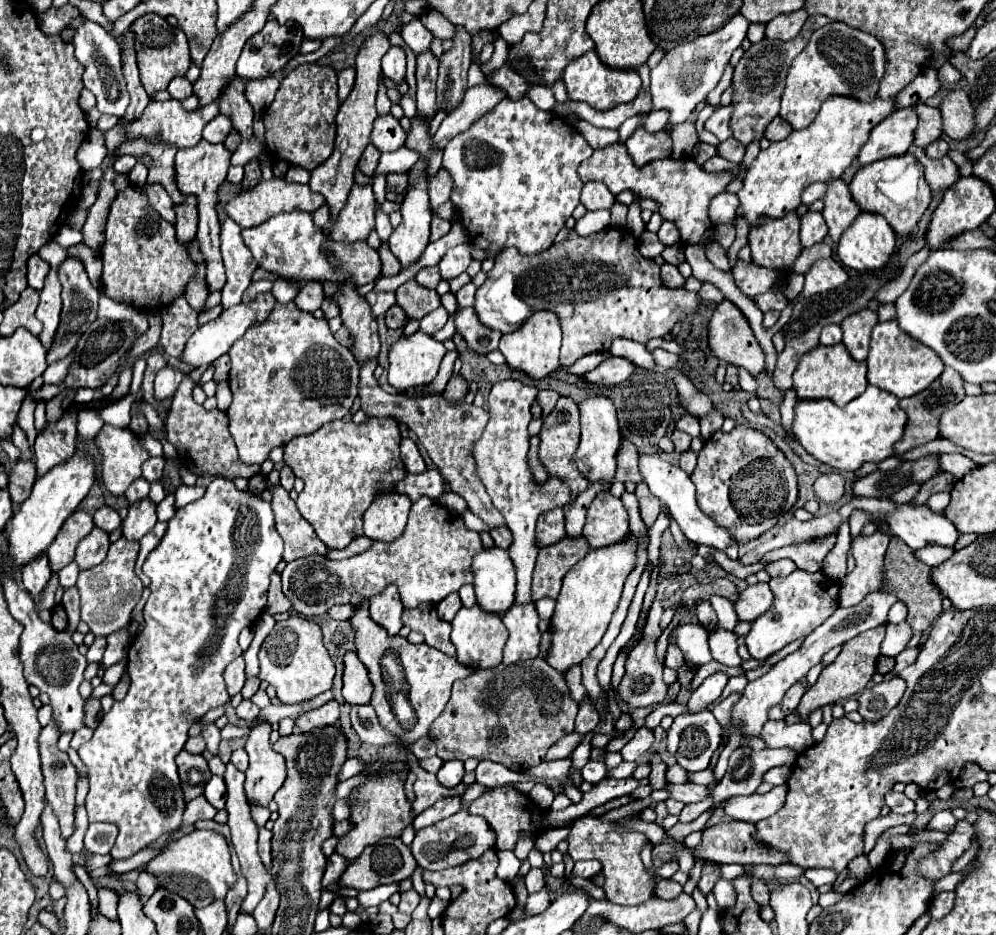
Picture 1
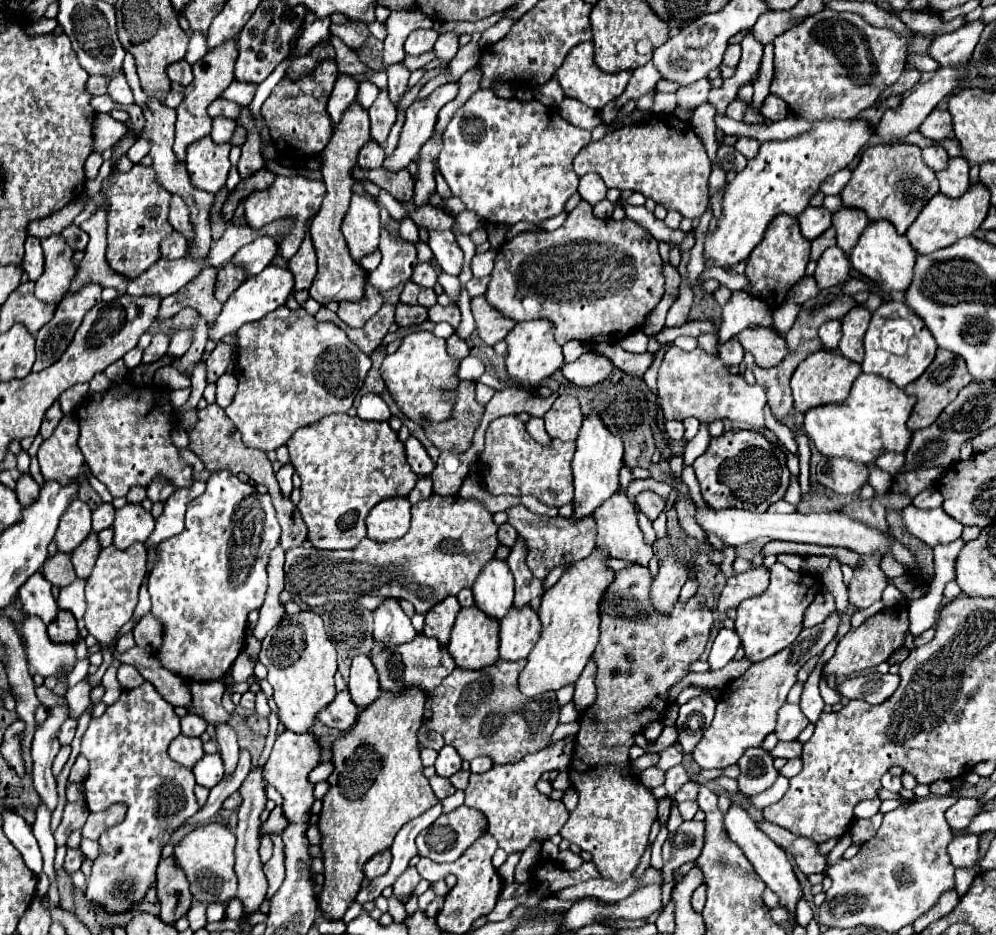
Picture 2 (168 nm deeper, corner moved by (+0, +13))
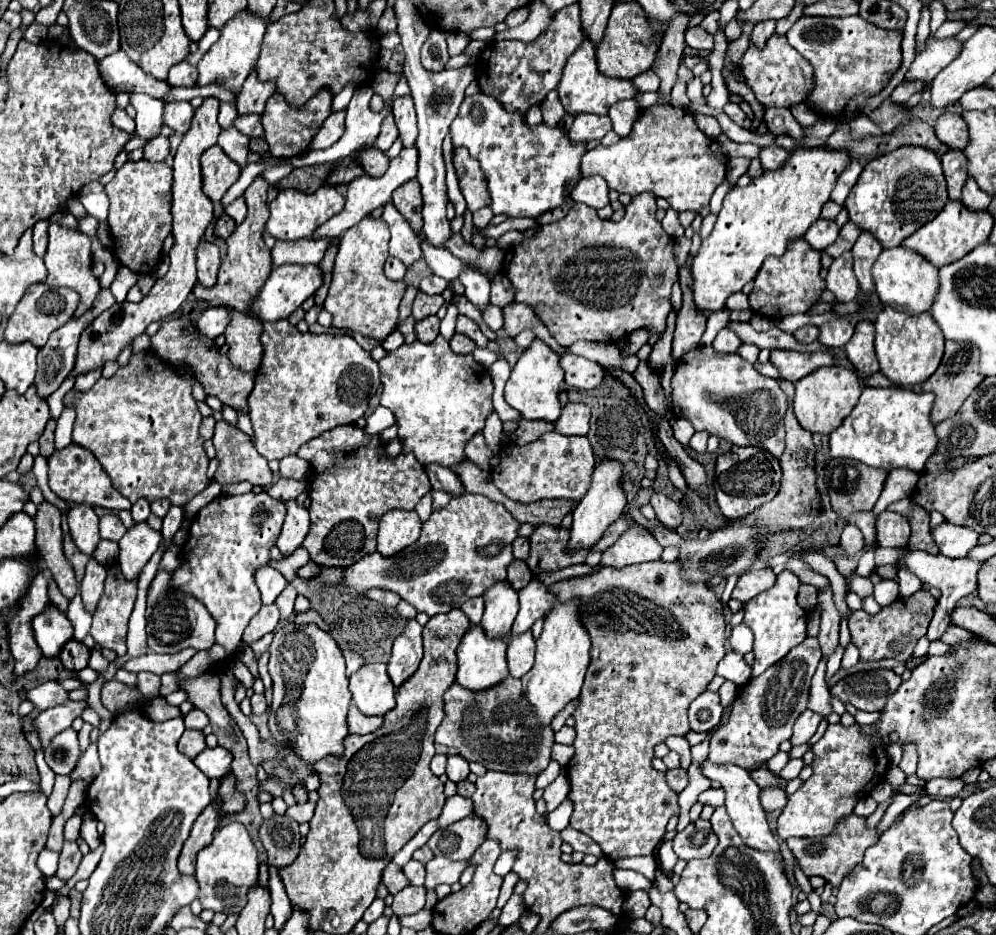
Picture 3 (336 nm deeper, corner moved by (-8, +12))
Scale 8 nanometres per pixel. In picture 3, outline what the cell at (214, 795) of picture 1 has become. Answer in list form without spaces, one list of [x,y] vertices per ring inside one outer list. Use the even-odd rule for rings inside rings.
[[[206,747],[202,753],[196,755],[194,765],[206,773],[210,779],[220,779],[220,775],[228,773],[232,767],[232,755],[224,747]]]

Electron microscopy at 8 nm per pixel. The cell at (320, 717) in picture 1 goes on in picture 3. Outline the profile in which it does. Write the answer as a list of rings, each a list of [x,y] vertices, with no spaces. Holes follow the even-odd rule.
[[[352,703],[350,711],[348,711],[348,729],[350,733],[356,735],[366,735],[366,733],[374,733],[380,725],[382,725],[382,717],[366,717],[358,711],[358,707]]]

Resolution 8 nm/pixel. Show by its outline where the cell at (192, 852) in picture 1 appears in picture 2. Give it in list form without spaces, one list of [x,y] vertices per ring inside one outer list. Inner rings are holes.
[[[208,822],[188,832],[174,846],[172,858],[176,860],[176,866],[184,870],[190,882],[190,892],[196,900],[202,900],[206,904],[224,902],[236,894],[238,878],[234,874],[234,844],[236,844],[236,836],[230,828],[220,826],[216,822]]]

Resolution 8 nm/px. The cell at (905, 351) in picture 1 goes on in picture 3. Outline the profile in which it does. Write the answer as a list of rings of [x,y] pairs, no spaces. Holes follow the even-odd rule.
[[[884,307],[876,321],[876,355],[880,371],[900,387],[914,387],[924,383],[940,365],[944,353],[944,335],[930,313],[908,315],[890,307]]]

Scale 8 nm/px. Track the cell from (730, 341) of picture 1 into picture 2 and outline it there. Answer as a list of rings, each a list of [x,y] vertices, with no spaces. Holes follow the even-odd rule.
[[[750,326],[734,336],[744,352],[750,352],[760,368],[770,368],[782,362],[786,356],[786,342],[774,328],[764,326]]]

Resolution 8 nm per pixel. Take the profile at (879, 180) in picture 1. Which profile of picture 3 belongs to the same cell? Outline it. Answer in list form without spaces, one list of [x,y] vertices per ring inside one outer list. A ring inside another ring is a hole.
[[[898,147],[896,151],[882,155],[864,167],[860,179],[844,201],[844,207],[850,219],[874,237],[882,225],[892,225],[894,235],[882,241],[882,247],[890,249],[902,245],[906,237],[932,221],[946,203],[948,193],[938,155],[924,147]]]

